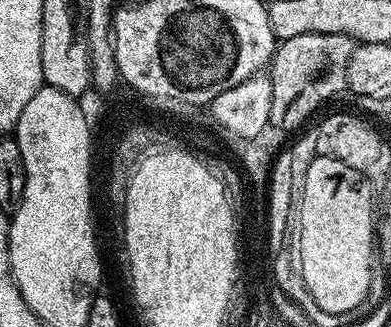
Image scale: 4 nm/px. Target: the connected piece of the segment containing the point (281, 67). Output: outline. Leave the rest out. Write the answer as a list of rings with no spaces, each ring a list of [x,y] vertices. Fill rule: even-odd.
[[[305,34],[285,39],[277,47],[272,71],[269,75],[272,88],[270,126],[290,134],[325,98],[334,94],[334,86],[326,79],[326,69],[335,62],[338,68],[345,67],[350,57],[352,42],[340,34]]]

